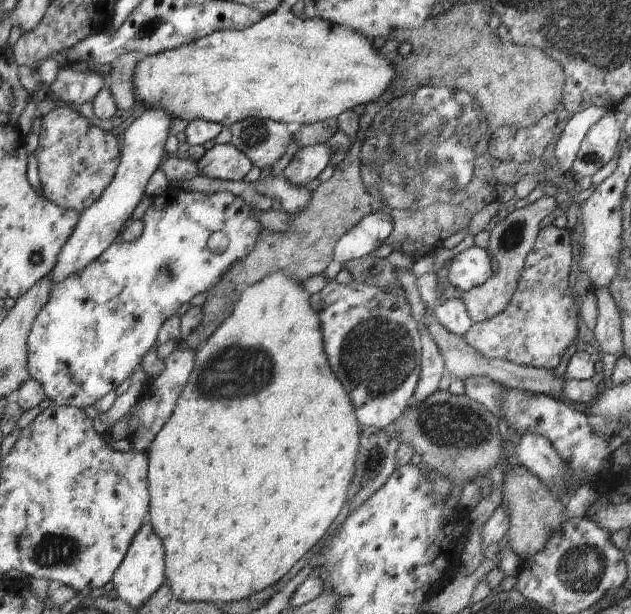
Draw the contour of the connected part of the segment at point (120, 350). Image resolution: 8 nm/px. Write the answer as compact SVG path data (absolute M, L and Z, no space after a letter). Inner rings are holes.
M171 185L163 194L152 197L154 202L150 204L143 215L143 233L134 242L113 242L104 252L87 264L81 271L68 275L65 279L54 282L48 302L42 307L38 316L34 319L30 334L27 338L27 369L32 379L42 385L45 395L58 406L71 406L85 409L92 406L106 396L108 392L116 390L128 376L131 376L134 368L141 364L146 352L156 345L160 327L178 312L182 304L188 304L196 294L210 290L223 276L224 273L236 261L242 260L256 246L259 234L264 229L259 220L253 215L253 210L242 197L233 195L230 191L217 193L188 192ZM214 232L224 232L228 238L228 246L222 254L215 254L208 249L206 242Z

